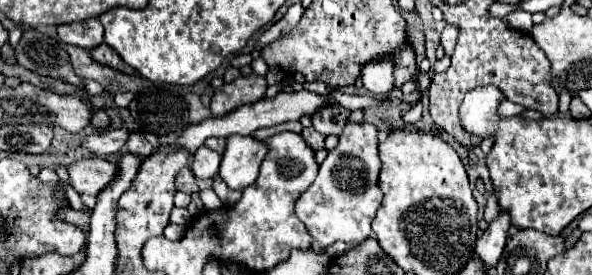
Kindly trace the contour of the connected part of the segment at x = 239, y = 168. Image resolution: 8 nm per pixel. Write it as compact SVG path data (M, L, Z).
M250 135L228 137L218 175L230 189L242 191L256 181L260 163L266 157L266 153L268 153L266 141L254 139Z

